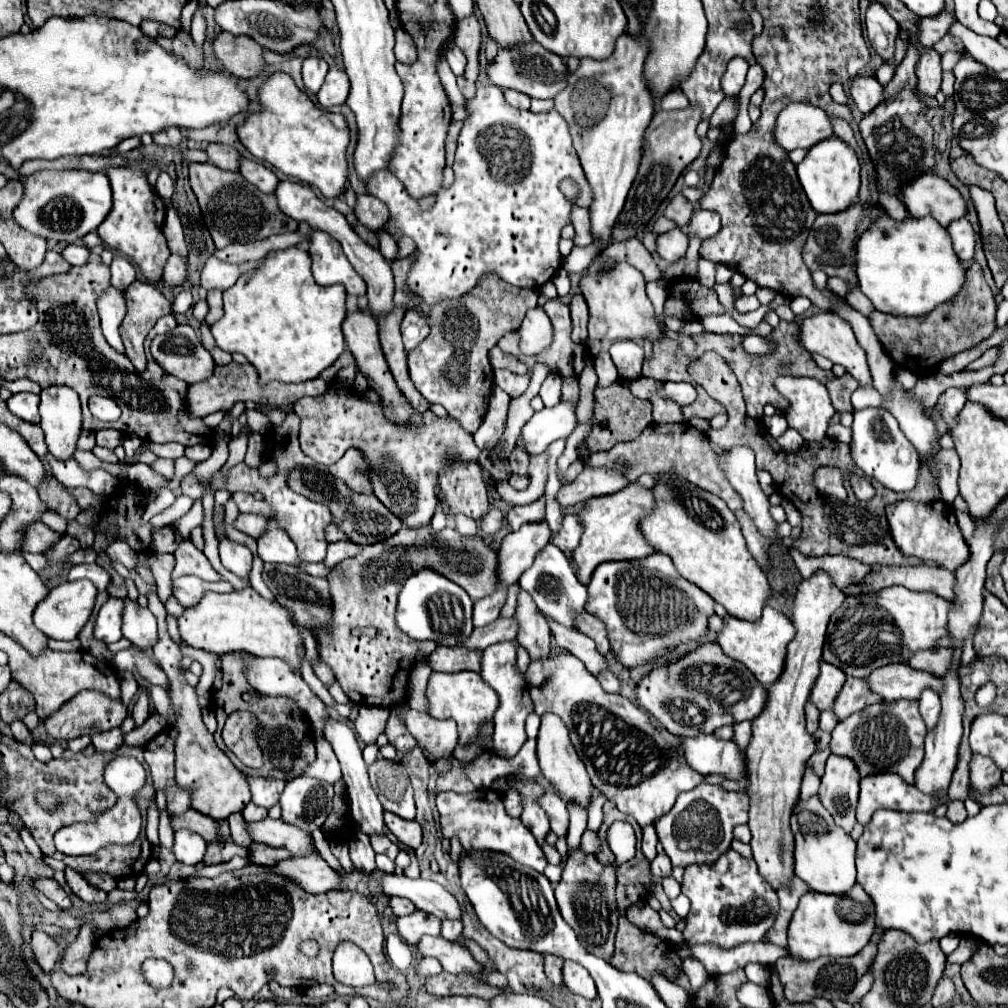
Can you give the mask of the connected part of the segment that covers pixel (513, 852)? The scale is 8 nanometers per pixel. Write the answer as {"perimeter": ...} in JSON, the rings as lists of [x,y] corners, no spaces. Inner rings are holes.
{"perimeter":[[[476,790],[472,794],[456,794],[456,792],[442,792],[436,796],[436,808],[440,814],[440,828],[442,836],[452,840],[458,836],[462,848],[466,852],[502,852],[512,860],[534,868],[536,872],[544,872],[546,858],[542,848],[532,838],[532,832],[522,824],[520,818],[512,818],[504,810],[504,802],[498,792],[494,790]]]}

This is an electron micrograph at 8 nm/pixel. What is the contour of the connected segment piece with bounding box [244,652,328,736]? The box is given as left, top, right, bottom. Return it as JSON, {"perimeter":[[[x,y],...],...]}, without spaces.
{"perimeter":[[[244,652],[244,674],[246,674],[248,684],[266,696],[288,696],[288,698],[292,698],[310,718],[314,734],[322,736],[322,728],[324,728],[324,722],[328,718],[328,712],[326,712],[326,706],[322,704],[322,700],[302,680],[302,676],[292,674],[292,668],[286,662],[280,662],[278,658],[256,658],[256,656],[248,656],[248,658],[250,660],[246,660],[246,652]]]}

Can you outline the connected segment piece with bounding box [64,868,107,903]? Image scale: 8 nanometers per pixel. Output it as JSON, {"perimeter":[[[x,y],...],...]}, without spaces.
{"perimeter":[[[72,868],[64,870],[66,874],[66,884],[70,886],[70,890],[82,898],[87,903],[102,903],[107,898],[107,893],[98,888],[94,888],[92,884],[88,884],[88,880],[80,874],[76,874]]]}

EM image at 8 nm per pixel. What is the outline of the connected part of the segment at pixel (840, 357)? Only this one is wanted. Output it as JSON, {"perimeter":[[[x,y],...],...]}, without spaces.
{"perimeter":[[[820,312],[812,318],[806,318],[800,326],[800,342],[804,344],[804,348],[808,352],[818,352],[818,354],[826,356],[828,360],[844,366],[846,372],[850,372],[860,382],[860,386],[866,386],[872,382],[864,348],[858,344],[852,326],[846,320],[842,320],[836,312]]]}

